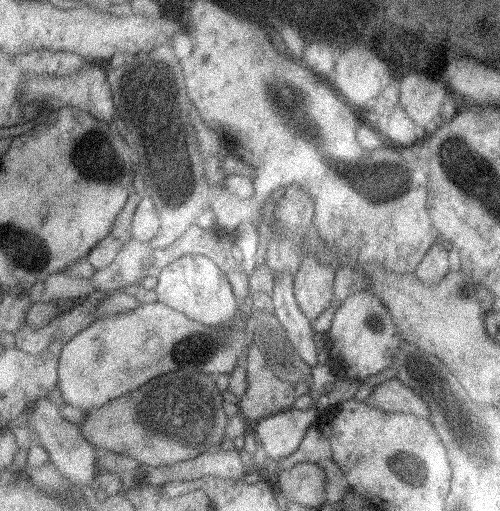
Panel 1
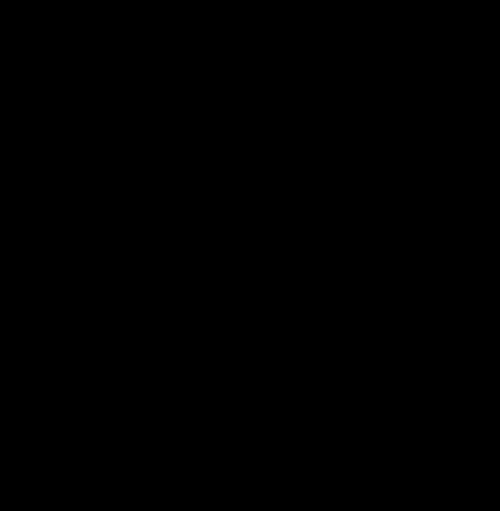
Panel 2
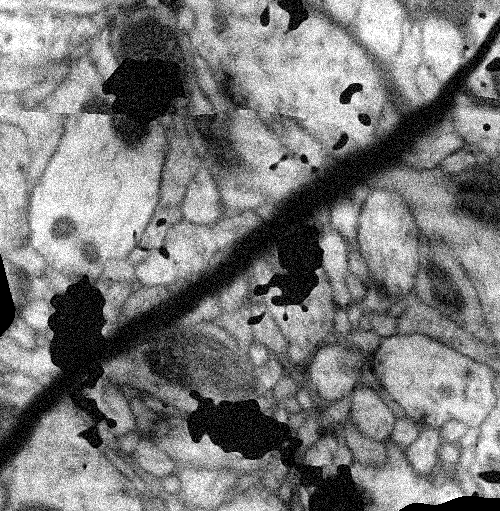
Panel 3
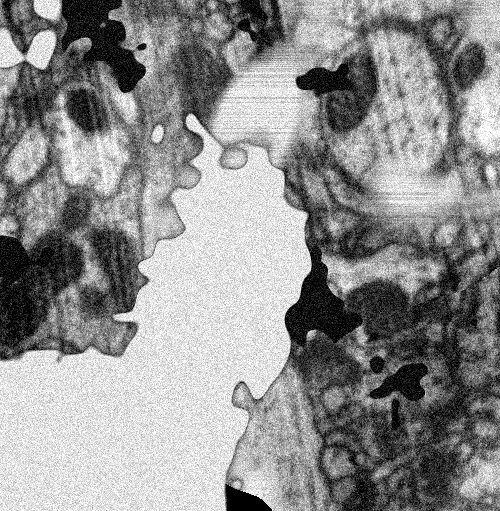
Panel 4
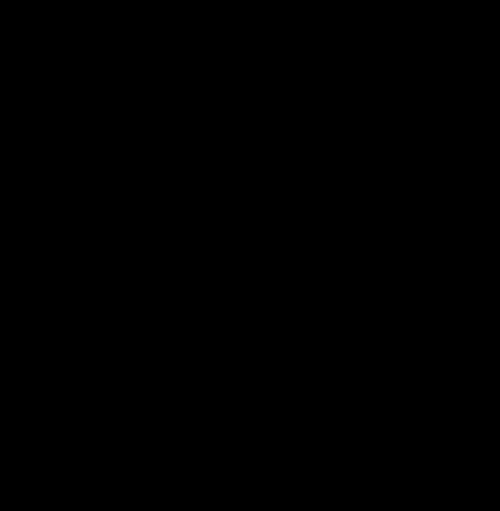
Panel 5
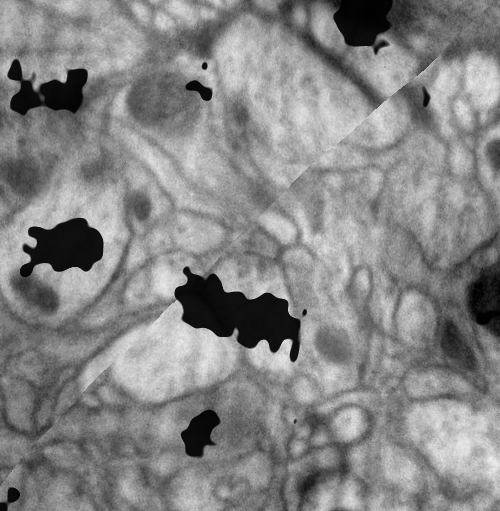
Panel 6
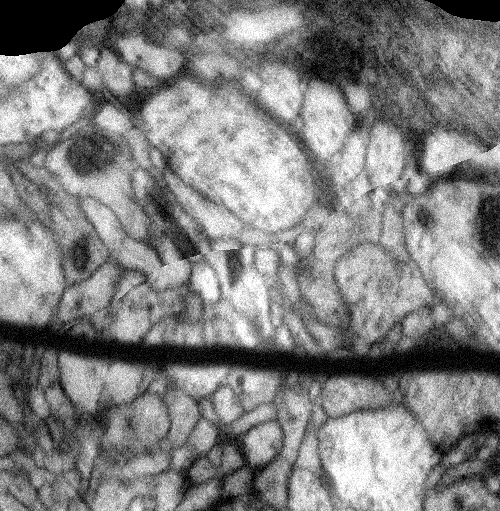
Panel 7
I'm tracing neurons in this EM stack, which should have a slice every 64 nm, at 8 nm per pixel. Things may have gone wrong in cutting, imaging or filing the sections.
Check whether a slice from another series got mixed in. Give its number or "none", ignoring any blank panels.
4

